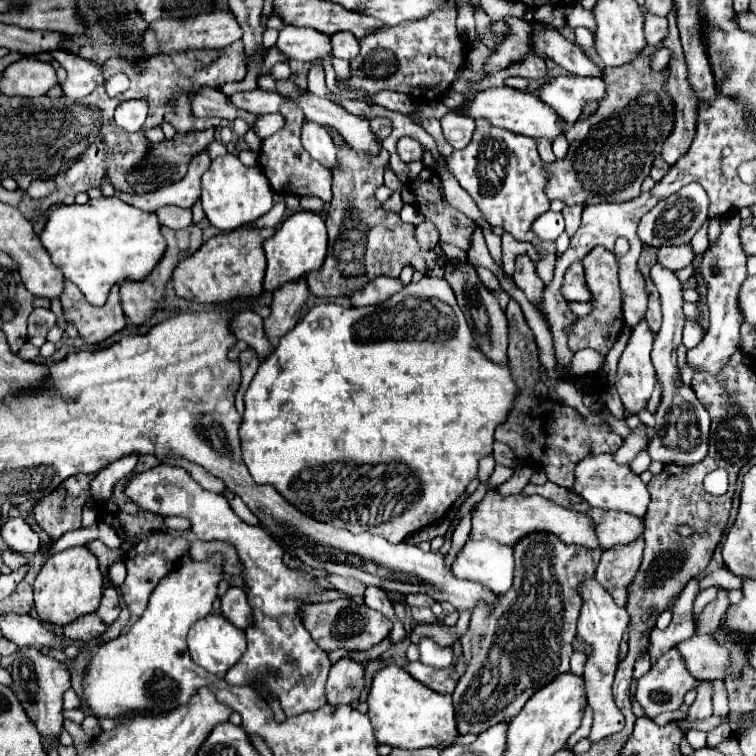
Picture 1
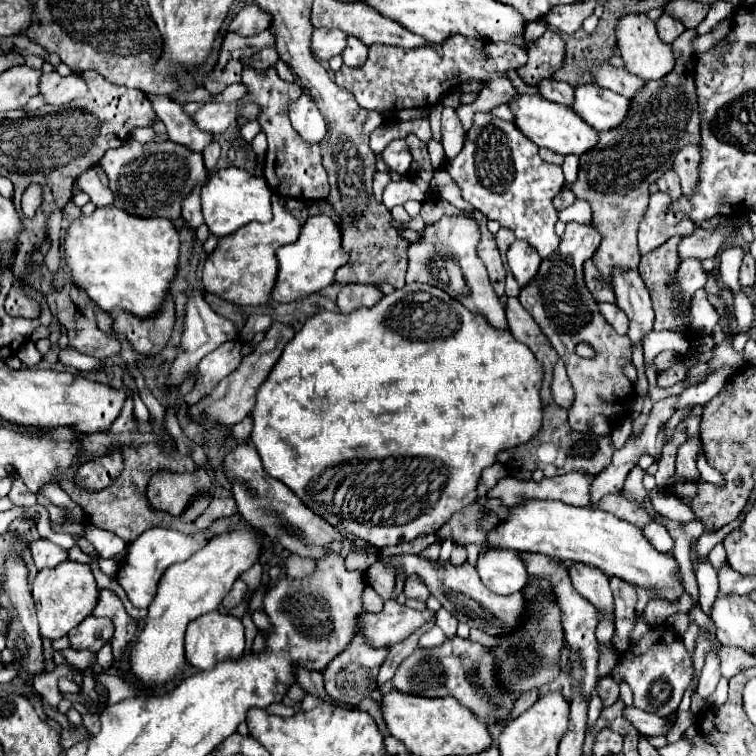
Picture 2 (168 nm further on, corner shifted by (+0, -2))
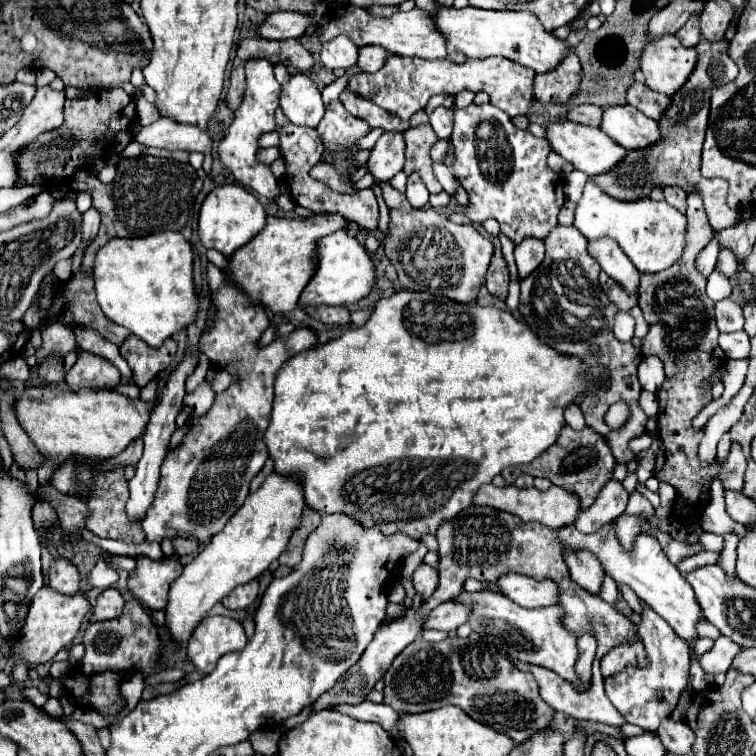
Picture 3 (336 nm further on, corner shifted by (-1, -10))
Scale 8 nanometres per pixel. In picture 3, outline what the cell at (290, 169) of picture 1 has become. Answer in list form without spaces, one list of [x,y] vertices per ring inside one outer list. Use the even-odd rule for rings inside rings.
[[[276,111],[276,123],[278,123],[278,135],[280,135],[280,153],[286,159],[286,179],[290,183],[290,193],[294,197],[294,201],[304,207],[310,209],[312,213],[340,213],[346,219],[358,223],[364,231],[376,231],[378,229],[378,203],[376,203],[376,195],[372,193],[372,189],[360,189],[356,193],[340,193],[330,189],[324,181],[318,181],[314,177],[310,177],[310,169],[322,159],[322,139],[316,139],[316,131],[310,127],[298,127],[294,123],[290,123],[286,119],[286,115],[282,115],[282,111]]]

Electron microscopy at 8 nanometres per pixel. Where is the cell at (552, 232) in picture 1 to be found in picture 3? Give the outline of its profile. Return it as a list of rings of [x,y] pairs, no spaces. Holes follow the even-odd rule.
[[[594,179],[586,181],[584,195],[576,207],[574,227],[586,239],[616,239],[640,273],[658,273],[672,267],[680,259],[680,253],[686,245],[686,217],[680,215],[678,209],[670,207],[665,200],[655,201],[650,197],[642,197],[636,201],[612,199],[594,183]],[[626,203],[628,209],[624,209]]]

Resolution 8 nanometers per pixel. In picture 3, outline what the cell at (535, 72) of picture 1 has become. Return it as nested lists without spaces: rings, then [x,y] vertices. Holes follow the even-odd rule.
[[[578,105],[574,109],[570,109],[568,119],[580,125],[592,125],[592,127],[600,127],[602,123],[602,109],[594,107],[594,105]]]

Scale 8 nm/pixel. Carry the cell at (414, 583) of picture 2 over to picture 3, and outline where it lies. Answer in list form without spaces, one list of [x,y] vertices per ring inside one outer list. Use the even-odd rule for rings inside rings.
[[[420,565],[416,571],[414,571],[414,587],[416,587],[416,593],[420,593],[422,597],[430,597],[434,593],[434,589],[438,587],[438,571],[430,565]]]

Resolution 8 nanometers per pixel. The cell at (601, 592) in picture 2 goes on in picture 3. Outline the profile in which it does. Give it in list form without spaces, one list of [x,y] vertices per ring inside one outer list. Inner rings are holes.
[[[582,549],[566,551],[564,563],[568,565],[570,577],[580,587],[586,587],[586,591],[590,591],[594,595],[600,591],[600,585],[604,579],[604,569],[592,551],[582,551]]]

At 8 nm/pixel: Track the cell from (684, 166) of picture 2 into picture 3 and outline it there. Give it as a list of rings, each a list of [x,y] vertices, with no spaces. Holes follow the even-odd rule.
[[[694,191],[688,193],[688,235],[686,235],[686,251],[674,267],[654,273],[654,275],[642,275],[640,281],[640,309],[644,313],[644,319],[650,327],[648,335],[642,339],[642,355],[654,355],[664,363],[666,379],[662,387],[656,391],[656,397],[660,401],[660,413],[658,413],[658,439],[660,439],[660,451],[656,453],[656,469],[654,477],[658,481],[670,483],[676,489],[676,501],[674,501],[674,519],[678,523],[700,519],[704,507],[710,501],[710,485],[714,479],[720,479],[724,489],[728,491],[742,491],[744,487],[744,471],[746,471],[746,459],[742,453],[742,447],[738,443],[732,443],[728,459],[720,463],[714,459],[712,463],[700,463],[698,459],[698,445],[702,429],[692,427],[692,419],[700,413],[702,407],[712,403],[712,391],[702,391],[702,385],[710,381],[712,373],[724,367],[724,357],[714,357],[714,351],[718,347],[718,327],[714,319],[714,301],[706,295],[706,277],[698,273],[696,269],[696,257],[698,253],[710,243],[714,237],[714,229],[710,227],[702,197]]]

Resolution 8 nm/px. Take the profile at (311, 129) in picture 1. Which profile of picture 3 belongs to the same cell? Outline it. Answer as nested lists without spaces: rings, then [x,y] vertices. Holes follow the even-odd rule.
[[[294,73],[280,87],[280,109],[294,125],[318,127],[326,107],[318,83],[304,73]]]

